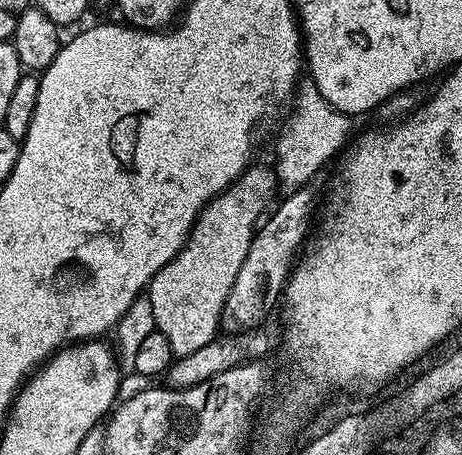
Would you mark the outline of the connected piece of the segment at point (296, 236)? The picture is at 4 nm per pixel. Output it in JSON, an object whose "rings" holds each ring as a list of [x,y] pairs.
{"rings":[[[313,180],[308,185],[298,185],[281,203],[278,201],[272,207],[268,217],[258,225],[257,231],[253,233],[251,248],[247,248],[247,257],[243,259],[243,265],[239,267],[239,274],[235,276],[235,282],[231,285],[230,295],[227,296],[222,310],[220,321],[222,331],[255,330],[272,315],[269,313],[272,312],[273,305],[276,302],[278,305],[282,297],[287,277],[291,272],[291,265],[298,253],[297,248],[309,230],[313,209],[316,208],[317,201],[319,201],[318,206],[322,201],[321,186],[318,182]]]}

